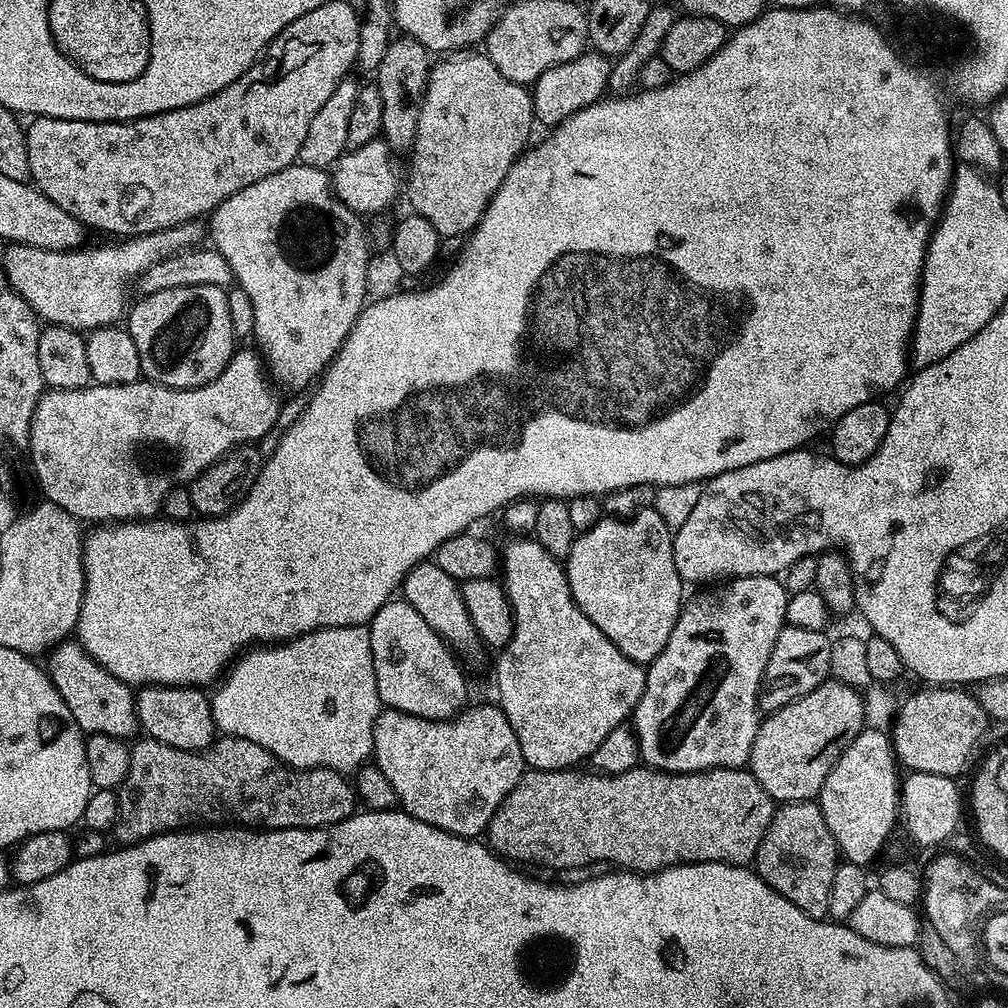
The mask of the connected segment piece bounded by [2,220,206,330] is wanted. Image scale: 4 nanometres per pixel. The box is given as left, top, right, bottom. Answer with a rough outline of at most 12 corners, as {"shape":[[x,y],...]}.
{"shape":[[200,220],[71,252],[8,244],[2,271],[41,321],[125,319],[141,274],[197,247]]}

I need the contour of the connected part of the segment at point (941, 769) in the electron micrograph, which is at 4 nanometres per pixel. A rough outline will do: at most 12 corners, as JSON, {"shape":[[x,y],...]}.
{"shape":[[924,686],[890,739],[908,772],[953,778],[990,727],[975,695]]}

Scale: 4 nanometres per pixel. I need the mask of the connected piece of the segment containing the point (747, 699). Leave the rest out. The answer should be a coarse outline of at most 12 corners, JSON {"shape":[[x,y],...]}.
{"shape":[[790,593],[683,601],[630,717],[662,772],[747,765]]}

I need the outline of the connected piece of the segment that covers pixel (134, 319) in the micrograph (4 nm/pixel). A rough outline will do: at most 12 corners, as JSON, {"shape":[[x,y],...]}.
{"shape":[[227,291],[137,299],[126,331],[143,379],[214,382],[238,348]]}

